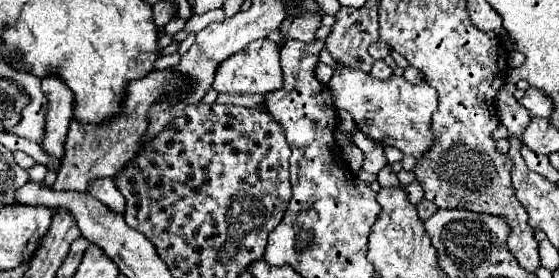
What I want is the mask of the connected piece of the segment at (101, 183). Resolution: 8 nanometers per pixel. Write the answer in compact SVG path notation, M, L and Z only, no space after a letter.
M96 178L94 182L90 182L88 192L96 200L100 200L106 208L110 208L112 212L118 212L118 214L124 212L124 206L126 206L124 196L120 194L120 190L116 188L116 184L114 184L112 178Z

